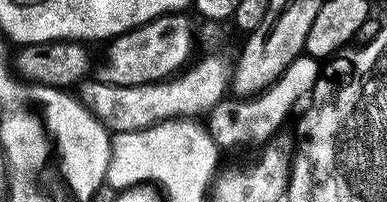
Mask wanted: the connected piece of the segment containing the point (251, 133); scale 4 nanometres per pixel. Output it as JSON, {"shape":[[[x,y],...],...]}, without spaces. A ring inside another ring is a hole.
{"shape":[[[307,54],[300,55],[295,59],[267,89],[258,97],[225,98],[211,110],[214,114],[230,114],[232,124],[211,124],[206,131],[215,141],[217,147],[236,146],[248,140],[264,140],[270,137],[287,118],[294,104],[316,84],[320,74],[321,61]]]}

